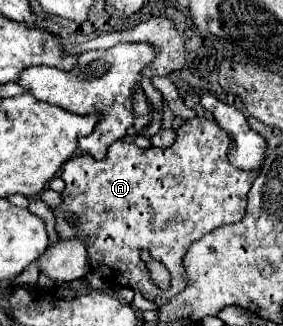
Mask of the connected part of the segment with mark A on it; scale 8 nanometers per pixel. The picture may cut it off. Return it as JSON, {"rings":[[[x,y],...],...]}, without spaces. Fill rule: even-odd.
{"rings":[[[196,116],[196,118],[192,118],[192,120],[186,120],[186,122],[176,130],[176,140],[174,140],[174,144],[172,144],[170,148],[154,148],[154,146],[152,146],[152,148],[148,148],[148,150],[140,150],[136,144],[130,144],[130,142],[126,142],[126,140],[120,140],[120,142],[112,144],[112,148],[108,148],[108,154],[106,154],[104,160],[96,160],[96,158],[86,156],[86,154],[74,154],[74,156],[64,164],[64,168],[62,168],[62,180],[66,182],[66,188],[64,188],[64,192],[62,192],[62,204],[60,204],[60,208],[54,210],[58,236],[60,236],[60,238],[72,238],[72,236],[76,236],[76,238],[84,240],[84,242],[86,242],[86,248],[88,248],[88,262],[90,262],[92,270],[96,270],[96,272],[100,272],[100,274],[104,276],[104,280],[108,280],[108,282],[112,282],[112,284],[130,286],[130,288],[134,288],[134,290],[140,290],[142,296],[148,298],[148,300],[152,300],[152,298],[156,298],[156,296],[162,296],[162,298],[172,298],[172,296],[176,296],[176,294],[178,294],[180,290],[184,290],[184,288],[188,286],[188,282],[190,282],[190,278],[188,278],[188,274],[186,274],[186,270],[184,270],[184,262],[182,262],[182,260],[184,260],[184,254],[186,254],[186,250],[188,250],[188,246],[190,246],[192,242],[200,240],[204,234],[212,232],[214,228],[218,228],[218,226],[222,226],[222,224],[234,224],[234,222],[240,222],[240,220],[244,218],[246,194],[248,194],[252,182],[256,180],[258,170],[240,170],[240,168],[232,166],[232,164],[228,162],[228,156],[226,156],[228,148],[230,148],[230,136],[228,136],[228,132],[226,132],[224,128],[220,128],[220,124],[218,124],[216,120],[208,120],[208,118]],[[142,252],[148,252],[150,258],[162,262],[162,264],[168,268],[168,272],[170,272],[170,276],[172,276],[172,286],[170,286],[168,290],[158,288],[156,282],[150,278],[150,272],[148,272],[148,268],[146,268],[146,262],[144,262],[142,256],[140,256]]]}

